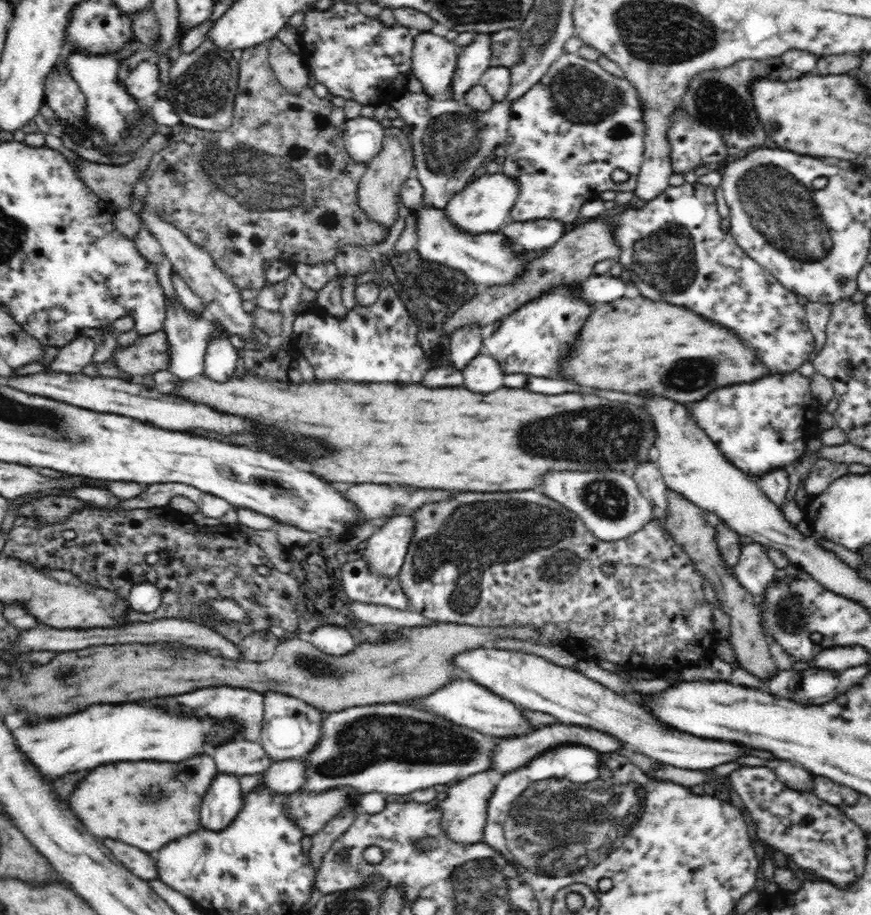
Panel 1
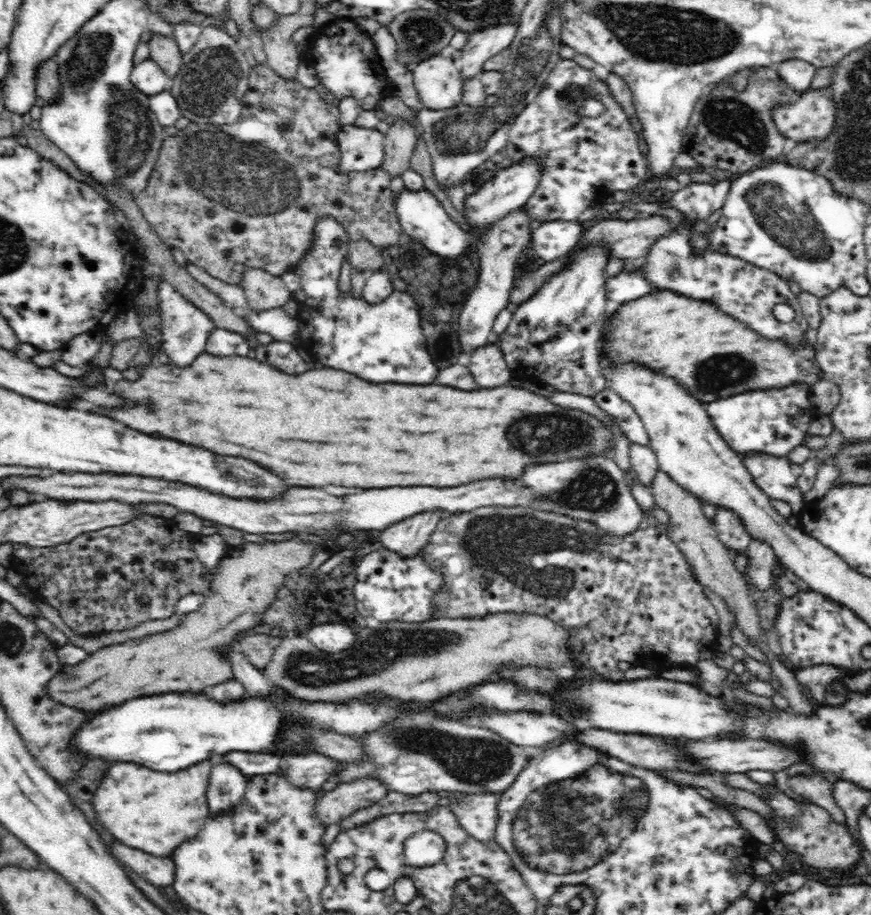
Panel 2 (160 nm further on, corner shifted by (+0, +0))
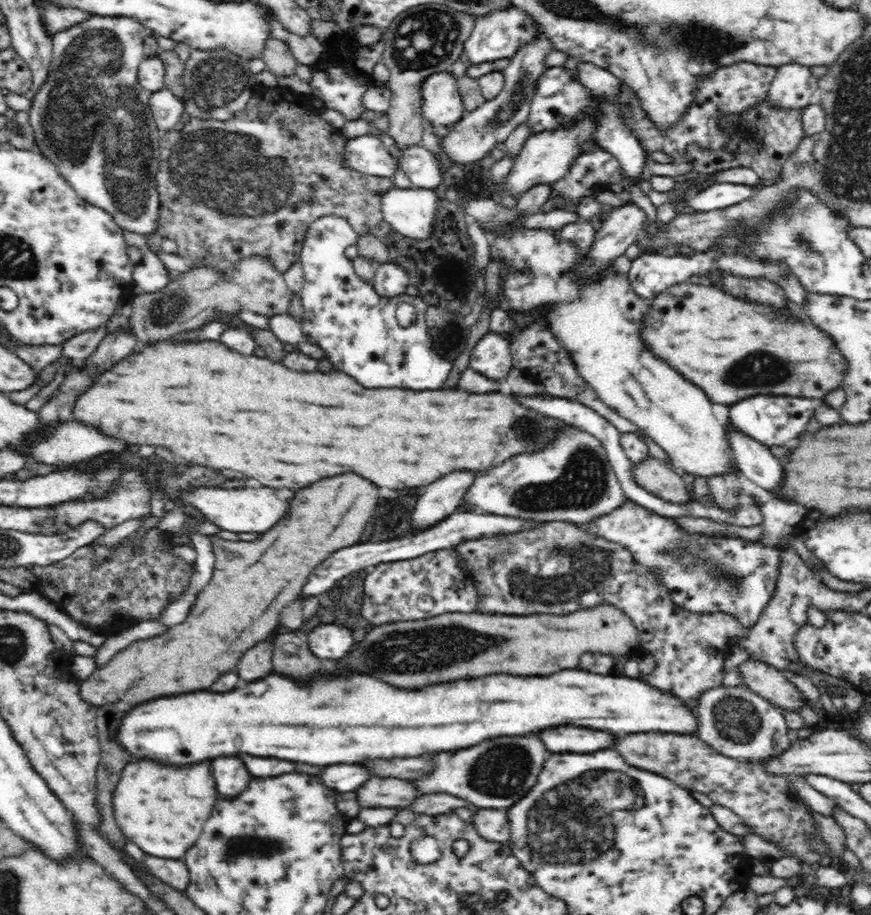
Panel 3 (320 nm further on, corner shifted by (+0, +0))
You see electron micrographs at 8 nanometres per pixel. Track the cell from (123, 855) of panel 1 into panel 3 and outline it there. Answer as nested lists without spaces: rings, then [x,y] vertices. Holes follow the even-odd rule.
[[[145,856],[146,870],[172,888],[186,890],[190,882],[190,871],[183,859],[168,860],[155,856]]]

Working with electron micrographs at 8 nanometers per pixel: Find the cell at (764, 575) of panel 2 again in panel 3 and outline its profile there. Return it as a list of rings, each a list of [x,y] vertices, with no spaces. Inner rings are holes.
[[[770,500],[760,508],[764,514],[764,522],[760,524],[764,532],[758,543],[766,547],[776,548],[783,536],[797,533],[796,526],[802,522],[802,516],[806,516],[806,510],[802,506],[782,500]]]

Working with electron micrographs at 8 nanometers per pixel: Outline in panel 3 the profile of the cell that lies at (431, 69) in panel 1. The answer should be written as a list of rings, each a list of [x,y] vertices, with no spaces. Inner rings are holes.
[[[434,72],[420,86],[423,118],[432,126],[448,128],[465,114],[458,78],[451,72]]]

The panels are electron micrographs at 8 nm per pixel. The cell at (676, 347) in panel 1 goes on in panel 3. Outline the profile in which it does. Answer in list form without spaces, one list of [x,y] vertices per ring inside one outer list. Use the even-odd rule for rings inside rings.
[[[680,283],[663,290],[655,299],[650,300],[650,310],[642,316],[642,328],[638,332],[638,337],[642,339],[642,343],[656,355],[656,358],[666,360],[672,368],[676,368],[686,380],[694,382],[696,386],[700,386],[708,398],[713,403],[731,405],[740,400],[756,396],[756,394],[786,394],[786,396],[800,396],[814,399],[822,399],[826,394],[830,394],[834,388],[839,388],[842,384],[842,378],[846,376],[846,363],[842,359],[842,353],[838,351],[838,347],[834,346],[834,341],[822,331],[814,323],[802,322],[798,318],[794,320],[780,320],[776,316],[776,310],[770,306],[760,306],[758,303],[750,303],[728,295],[728,293],[714,287],[713,285],[704,286],[700,284]]]

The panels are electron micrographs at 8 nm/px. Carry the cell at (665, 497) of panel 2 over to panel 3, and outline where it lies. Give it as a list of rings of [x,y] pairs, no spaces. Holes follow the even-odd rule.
[[[651,455],[648,460],[635,464],[634,479],[636,484],[650,491],[654,496],[673,504],[682,505],[692,502],[681,473]]]

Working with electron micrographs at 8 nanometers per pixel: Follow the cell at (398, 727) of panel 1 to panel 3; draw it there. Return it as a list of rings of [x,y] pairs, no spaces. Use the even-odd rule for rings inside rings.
[[[537,735],[500,736],[470,748],[436,752],[436,756],[430,758],[434,760],[434,770],[424,774],[422,780],[410,780],[410,783],[418,787],[420,794],[446,793],[467,800],[477,808],[506,811],[518,800],[522,800],[530,788],[534,788],[542,764],[549,754],[550,751]]]

